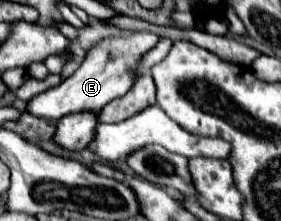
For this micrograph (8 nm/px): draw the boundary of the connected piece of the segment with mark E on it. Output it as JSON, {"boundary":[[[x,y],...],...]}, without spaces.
{"boundary":[[[131,32],[131,34],[121,34],[121,36],[111,36],[111,38],[99,40],[85,54],[85,60],[81,62],[77,72],[73,76],[69,76],[67,80],[63,80],[61,86],[49,88],[43,94],[35,96],[29,102],[27,112],[35,114],[39,118],[47,118],[47,120],[59,120],[71,112],[101,110],[107,102],[123,96],[133,86],[137,64],[151,48],[155,48],[157,40],[159,38],[151,32]]]}

